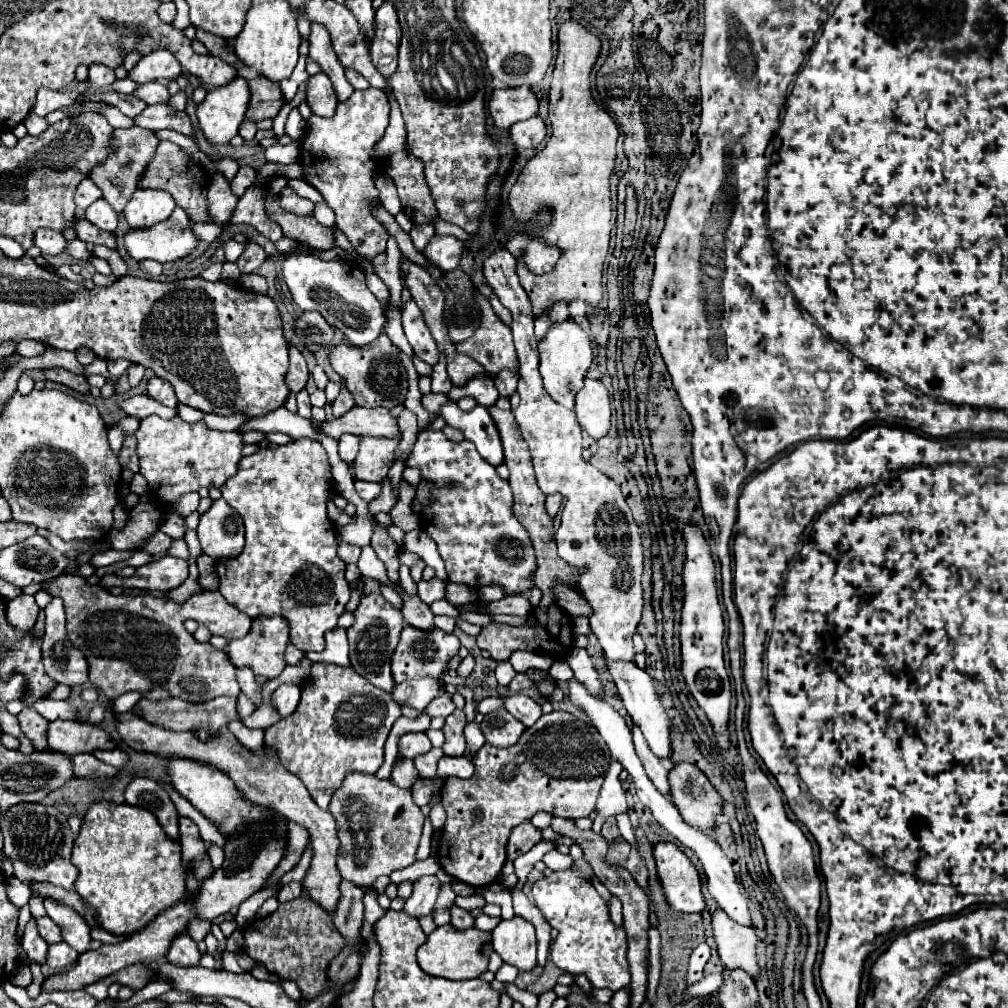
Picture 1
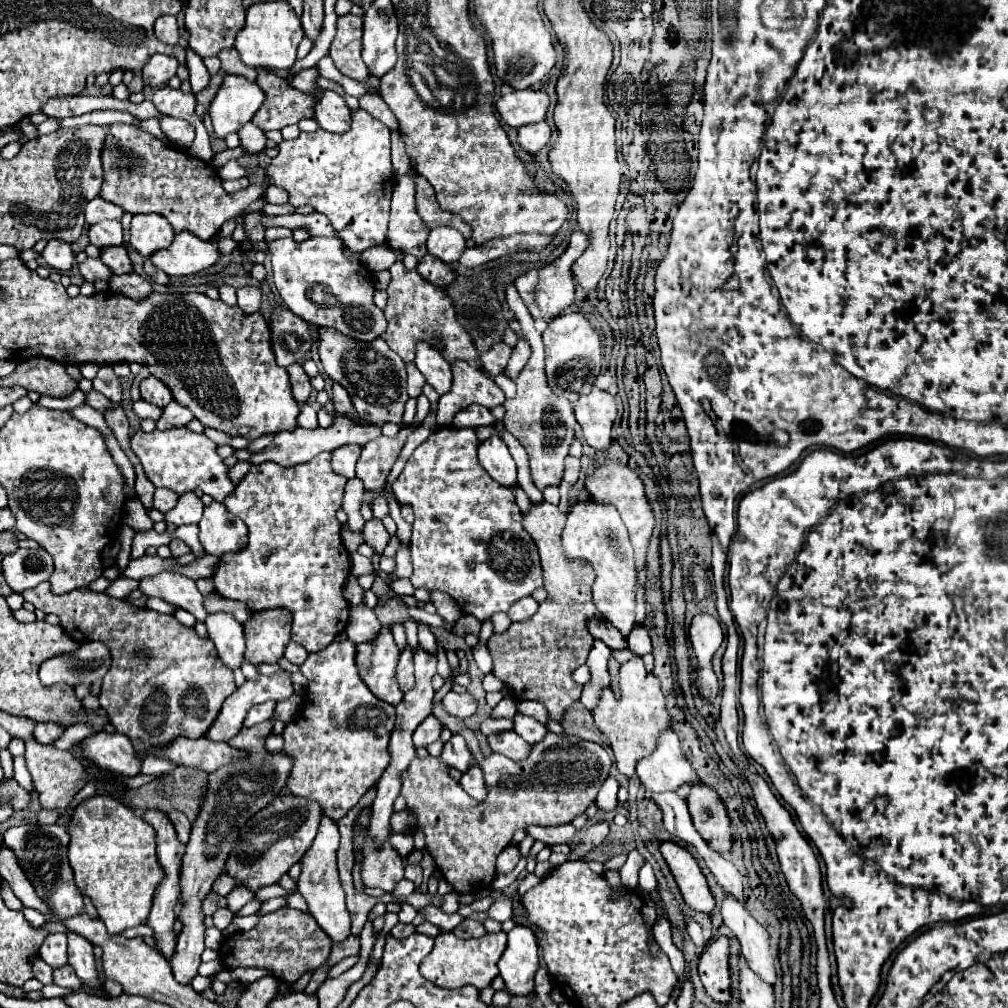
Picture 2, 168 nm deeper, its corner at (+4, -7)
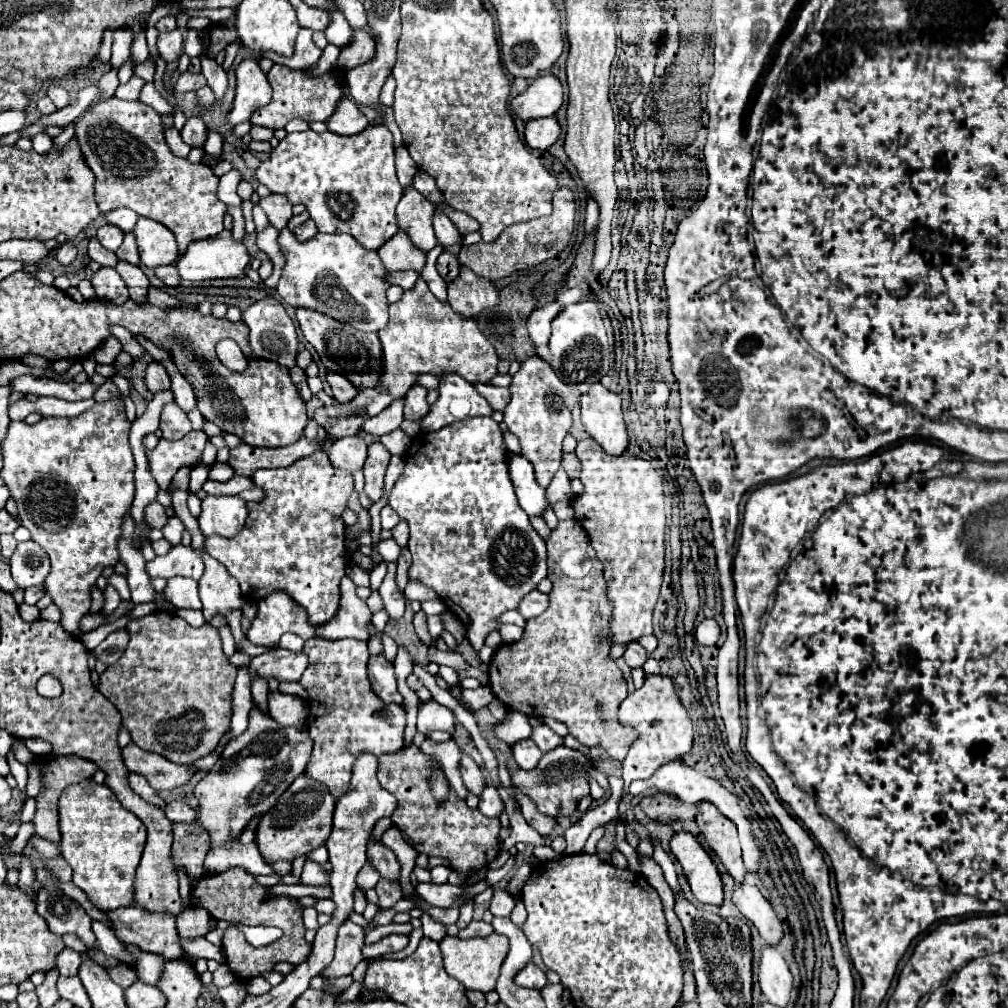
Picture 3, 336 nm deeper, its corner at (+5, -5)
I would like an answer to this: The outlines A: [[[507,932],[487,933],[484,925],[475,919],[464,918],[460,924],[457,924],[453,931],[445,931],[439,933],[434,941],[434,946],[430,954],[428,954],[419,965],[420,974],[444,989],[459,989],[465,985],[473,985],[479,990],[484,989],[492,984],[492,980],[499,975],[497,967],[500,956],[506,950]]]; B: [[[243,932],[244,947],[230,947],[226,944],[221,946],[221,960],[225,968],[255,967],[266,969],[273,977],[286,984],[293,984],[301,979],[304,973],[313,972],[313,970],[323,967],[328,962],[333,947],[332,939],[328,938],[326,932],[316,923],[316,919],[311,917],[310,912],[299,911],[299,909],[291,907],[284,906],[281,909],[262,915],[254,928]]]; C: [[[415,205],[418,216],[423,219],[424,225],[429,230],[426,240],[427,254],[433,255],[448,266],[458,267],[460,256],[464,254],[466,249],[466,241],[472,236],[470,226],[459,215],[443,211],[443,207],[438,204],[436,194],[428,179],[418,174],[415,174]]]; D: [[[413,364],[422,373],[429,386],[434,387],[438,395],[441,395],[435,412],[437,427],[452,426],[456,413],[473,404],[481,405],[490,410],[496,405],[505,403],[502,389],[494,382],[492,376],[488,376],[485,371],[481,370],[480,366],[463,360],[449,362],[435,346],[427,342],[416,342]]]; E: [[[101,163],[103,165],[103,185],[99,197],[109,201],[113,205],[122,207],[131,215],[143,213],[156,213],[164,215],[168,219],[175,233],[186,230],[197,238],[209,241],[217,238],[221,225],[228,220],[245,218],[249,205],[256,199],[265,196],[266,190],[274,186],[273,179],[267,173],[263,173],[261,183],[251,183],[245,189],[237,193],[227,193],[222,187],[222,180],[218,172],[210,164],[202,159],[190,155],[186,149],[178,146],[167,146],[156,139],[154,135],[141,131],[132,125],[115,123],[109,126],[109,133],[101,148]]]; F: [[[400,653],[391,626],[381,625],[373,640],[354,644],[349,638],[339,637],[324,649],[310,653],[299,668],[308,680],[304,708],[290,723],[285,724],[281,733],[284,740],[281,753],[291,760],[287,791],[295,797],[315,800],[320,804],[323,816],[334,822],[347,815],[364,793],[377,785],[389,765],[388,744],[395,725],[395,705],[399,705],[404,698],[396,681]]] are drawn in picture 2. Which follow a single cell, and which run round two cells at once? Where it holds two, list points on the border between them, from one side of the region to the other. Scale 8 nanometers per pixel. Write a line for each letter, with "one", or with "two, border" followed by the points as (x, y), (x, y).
A: two, border (452, 932), (461, 938), (478, 937), (487, 933)
B: one
C: two, border (429, 231), (439, 226), (450, 226), (455, 228), (466, 239)
D: two, border (449, 362), (451, 384), (441, 395)
E: one
F: two, border (356, 644), (354, 661), (361, 680), (381, 700), (394, 706)

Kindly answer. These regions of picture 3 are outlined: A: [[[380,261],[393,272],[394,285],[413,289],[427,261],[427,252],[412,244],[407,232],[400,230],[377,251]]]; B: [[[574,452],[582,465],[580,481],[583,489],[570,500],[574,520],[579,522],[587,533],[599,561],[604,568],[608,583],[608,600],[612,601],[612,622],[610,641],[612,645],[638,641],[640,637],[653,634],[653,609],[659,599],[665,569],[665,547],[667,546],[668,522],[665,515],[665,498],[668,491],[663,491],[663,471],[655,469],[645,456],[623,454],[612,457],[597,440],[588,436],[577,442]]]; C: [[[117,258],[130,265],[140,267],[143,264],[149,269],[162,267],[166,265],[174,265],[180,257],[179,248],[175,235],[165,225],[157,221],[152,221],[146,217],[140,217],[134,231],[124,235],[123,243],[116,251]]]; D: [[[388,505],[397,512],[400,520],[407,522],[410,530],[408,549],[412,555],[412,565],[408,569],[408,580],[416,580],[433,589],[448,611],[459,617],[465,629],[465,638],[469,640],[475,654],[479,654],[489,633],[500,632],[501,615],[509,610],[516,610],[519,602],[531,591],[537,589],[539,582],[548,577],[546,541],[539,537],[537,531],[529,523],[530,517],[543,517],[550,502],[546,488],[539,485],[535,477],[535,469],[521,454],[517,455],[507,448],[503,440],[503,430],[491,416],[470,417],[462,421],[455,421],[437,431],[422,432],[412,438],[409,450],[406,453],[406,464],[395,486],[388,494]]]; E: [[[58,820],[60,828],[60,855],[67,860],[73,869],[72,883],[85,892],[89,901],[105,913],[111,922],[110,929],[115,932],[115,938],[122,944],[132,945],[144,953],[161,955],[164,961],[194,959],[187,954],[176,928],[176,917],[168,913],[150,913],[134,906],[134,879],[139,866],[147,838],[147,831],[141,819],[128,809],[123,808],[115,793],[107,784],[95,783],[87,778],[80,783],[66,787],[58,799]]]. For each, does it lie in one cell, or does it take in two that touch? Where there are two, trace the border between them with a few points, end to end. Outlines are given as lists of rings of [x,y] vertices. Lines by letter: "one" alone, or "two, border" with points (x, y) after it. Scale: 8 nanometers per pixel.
A: two, border (393, 273), (396, 270), (412, 269), (418, 277)
B: one
C: two, border (132, 231), (137, 254), (142, 263)
D: two, border (510, 452), (507, 455), (506, 461), (507, 473), (510, 476), (518, 504), (529, 517)
E: two, border (132, 905), (117, 908), (103, 911)

